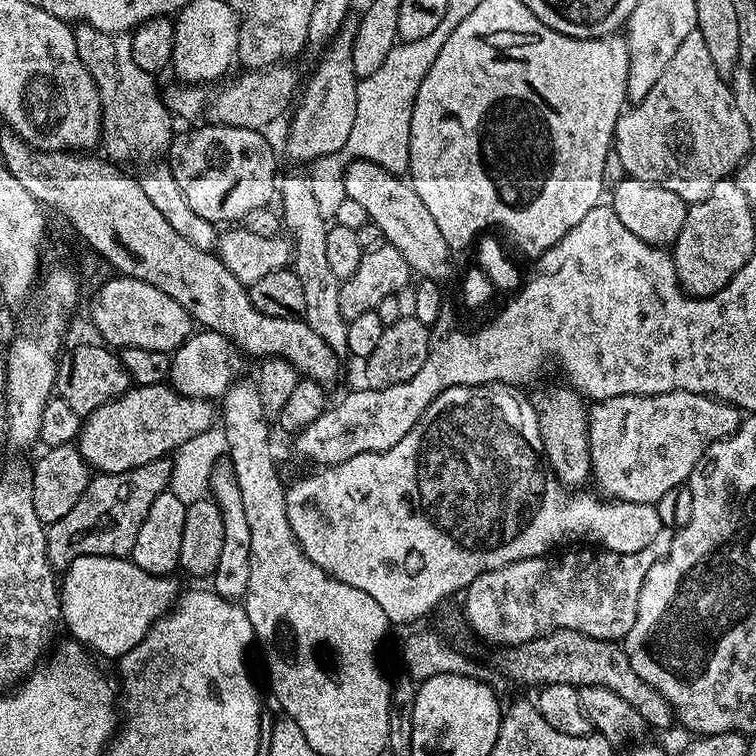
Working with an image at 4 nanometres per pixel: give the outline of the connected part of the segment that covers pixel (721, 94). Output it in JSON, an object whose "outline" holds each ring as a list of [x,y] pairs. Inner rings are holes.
{"outline":[[[698,31],[686,34],[682,46],[678,46],[674,58],[670,58],[670,66],[666,66],[662,78],[654,82],[654,90],[633,108],[636,108],[633,112],[628,110],[621,115],[614,137],[614,150],[618,158],[622,158],[625,173],[633,180],[657,184],[662,190],[674,190],[687,205],[706,199],[710,190],[714,190],[718,182],[729,179],[740,161],[753,151],[754,138],[746,126],[746,118],[742,118],[738,110],[729,81],[720,77],[714,68],[709,48]]]}

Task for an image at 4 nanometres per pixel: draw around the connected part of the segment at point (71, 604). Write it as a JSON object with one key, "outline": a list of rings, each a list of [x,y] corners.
{"outline":[[[83,556],[82,558],[78,558],[63,573],[62,583],[58,588],[60,593],[60,615],[62,617],[63,627],[68,627],[67,635],[71,639],[75,640],[77,644],[84,645],[85,649],[91,650],[93,653],[101,652],[102,655],[113,656],[113,658],[125,656],[127,652],[134,650],[134,646],[138,646],[138,642],[142,642],[142,638],[146,638],[146,634],[152,629],[152,625],[177,603],[178,591],[176,592],[176,584],[172,579],[173,577],[171,575],[155,576],[154,574],[150,574],[146,570],[139,568],[137,564],[133,564],[131,559],[128,558],[118,556]]]}

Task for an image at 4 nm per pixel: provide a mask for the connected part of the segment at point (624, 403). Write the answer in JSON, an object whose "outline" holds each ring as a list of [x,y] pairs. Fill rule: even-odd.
{"outline":[[[693,392],[615,396],[595,401],[588,408],[595,491],[611,501],[655,504],[662,494],[683,485],[707,448],[736,432],[741,419],[741,409],[733,404]]]}

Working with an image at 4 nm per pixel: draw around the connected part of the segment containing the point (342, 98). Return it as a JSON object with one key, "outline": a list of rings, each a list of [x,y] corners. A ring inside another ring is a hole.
{"outline":[[[345,23],[340,32],[324,48],[320,65],[312,72],[308,86],[303,87],[300,109],[288,134],[288,156],[292,160],[315,162],[322,156],[339,153],[350,138],[350,126],[354,126],[356,113],[356,85],[358,83],[352,65],[352,43],[356,24]]]}

